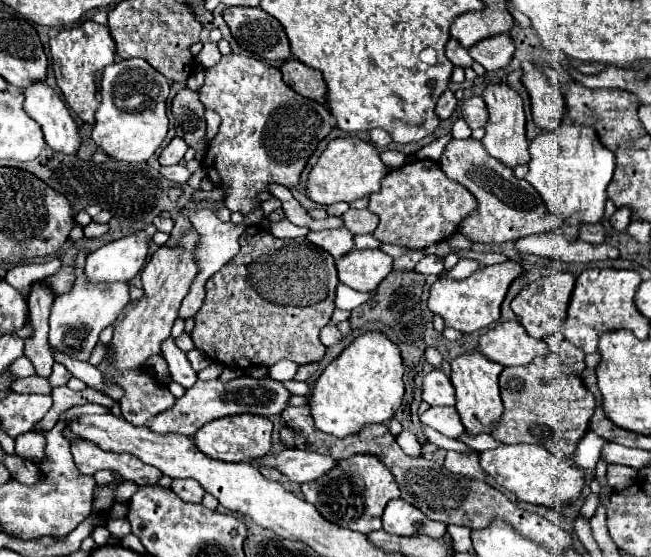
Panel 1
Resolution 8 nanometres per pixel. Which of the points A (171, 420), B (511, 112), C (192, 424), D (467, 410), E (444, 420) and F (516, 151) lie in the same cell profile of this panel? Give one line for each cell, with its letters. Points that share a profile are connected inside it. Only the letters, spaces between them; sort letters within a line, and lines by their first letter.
A C
B F
D
E

